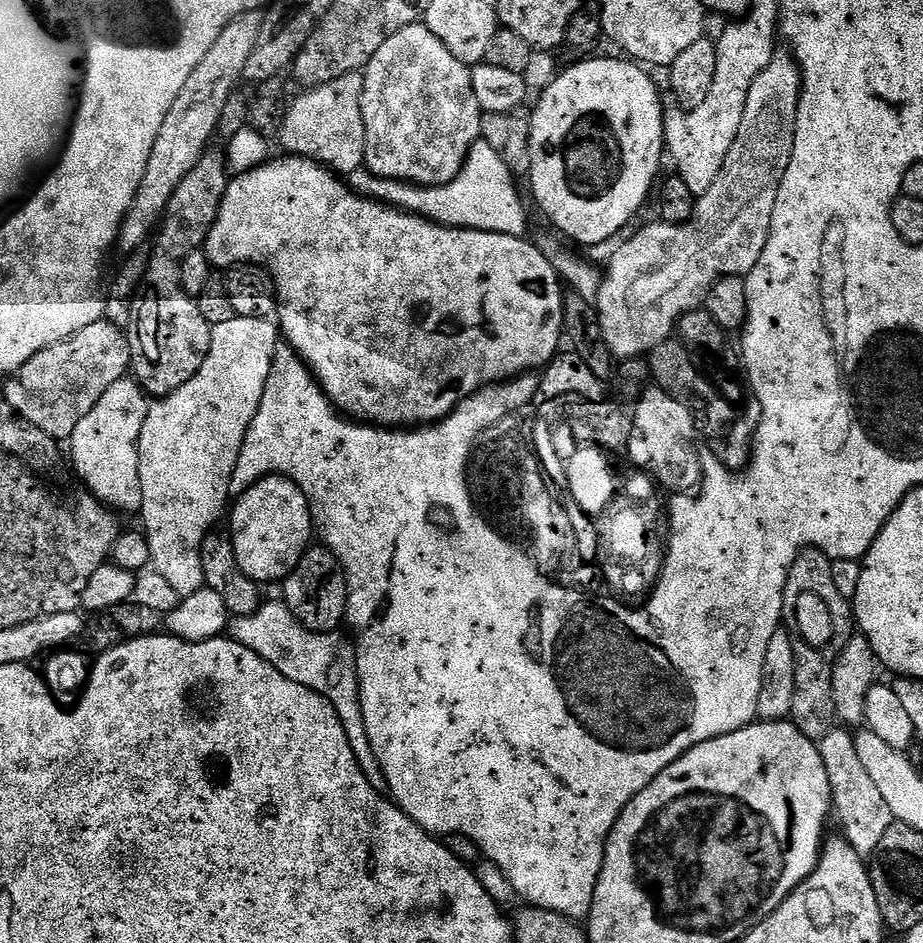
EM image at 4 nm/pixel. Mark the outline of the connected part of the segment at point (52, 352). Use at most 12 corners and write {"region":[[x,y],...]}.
{"region":[[105,318],[3,381],[17,416],[68,442],[127,377],[131,337]]}

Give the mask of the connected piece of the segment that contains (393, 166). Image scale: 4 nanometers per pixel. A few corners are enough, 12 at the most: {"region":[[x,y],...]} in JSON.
{"region":[[423,22],[363,74],[364,163],[450,183],[481,139],[472,68]]}

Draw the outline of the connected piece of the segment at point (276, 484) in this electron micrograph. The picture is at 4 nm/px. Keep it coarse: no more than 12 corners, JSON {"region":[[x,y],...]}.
{"region":[[284,476],[230,508],[241,572],[287,580],[314,540],[312,511]]}

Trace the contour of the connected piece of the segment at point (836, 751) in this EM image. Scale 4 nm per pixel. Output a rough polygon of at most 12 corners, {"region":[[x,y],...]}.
{"region":[[835,728],[818,747],[841,832],[870,858],[894,822],[859,761]]}

